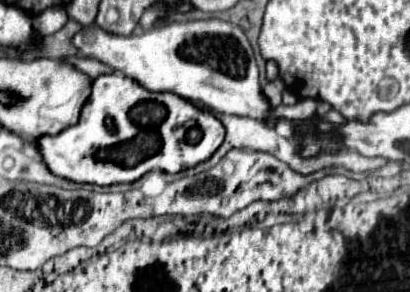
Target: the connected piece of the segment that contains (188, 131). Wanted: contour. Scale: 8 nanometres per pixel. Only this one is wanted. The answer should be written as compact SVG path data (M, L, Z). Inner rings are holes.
M104 74L92 84L92 94L82 108L80 122L56 136L42 136L38 140L38 150L56 176L84 184L110 186L134 182L154 168L168 174L192 168L208 160L222 140L222 122L212 112L200 110L170 92L150 92L124 74ZM106 116L114 120L116 134L104 128Z

